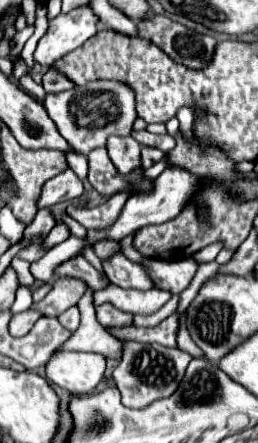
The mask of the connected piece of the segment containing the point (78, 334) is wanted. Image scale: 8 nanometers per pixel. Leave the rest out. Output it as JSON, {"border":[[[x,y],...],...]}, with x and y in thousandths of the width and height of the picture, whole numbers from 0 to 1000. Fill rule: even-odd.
{"border":[[[353,655],[329,659],[314,682],[298,686],[314,700],[314,736],[283,749],[283,758],[236,781],[244,790],[353,790],[391,795],[415,808],[469,808],[469,772],[438,763],[368,718],[368,695],[353,682]]]}

